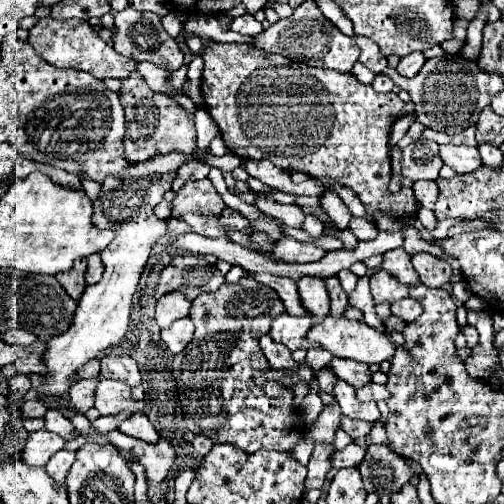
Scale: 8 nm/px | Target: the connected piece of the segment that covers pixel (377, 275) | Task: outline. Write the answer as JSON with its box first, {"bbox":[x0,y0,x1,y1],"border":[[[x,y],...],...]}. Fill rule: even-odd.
{"bbox":[371,269,407,303],"border":[[[379,269],[371,275],[371,295],[375,303],[393,303],[397,299],[407,297],[407,285],[401,285],[393,275],[389,275],[387,271]]]}

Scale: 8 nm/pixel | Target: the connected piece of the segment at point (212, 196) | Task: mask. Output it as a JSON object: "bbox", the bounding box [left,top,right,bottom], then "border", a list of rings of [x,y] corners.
{"bbox":[171,179,227,239],"border":[[[211,179],[187,181],[173,199],[171,217],[187,223],[199,235],[219,239],[225,237],[221,229],[221,213],[227,209],[223,197],[213,187]]]}

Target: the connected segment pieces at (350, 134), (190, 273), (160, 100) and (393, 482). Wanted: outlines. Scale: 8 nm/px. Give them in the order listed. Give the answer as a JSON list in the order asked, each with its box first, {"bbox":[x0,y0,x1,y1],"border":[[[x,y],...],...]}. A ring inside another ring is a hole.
[{"bbox":[201,43,421,221],"border":[[[209,43],[203,47],[201,57],[205,61],[201,77],[201,95],[205,109],[217,123],[225,147],[241,159],[269,159],[273,165],[285,171],[301,171],[317,181],[335,179],[341,185],[355,191],[367,211],[369,221],[377,221],[377,215],[391,219],[413,219],[421,207],[413,189],[401,187],[399,193],[389,191],[391,181],[391,157],[389,135],[391,125],[401,115],[405,103],[397,93],[377,93],[371,85],[357,81],[353,73],[337,73],[333,69],[319,69],[299,61],[291,61],[281,55],[261,53],[259,49],[239,43]]]},{"bbox":[153,257,225,301],"border":[[[175,257],[161,269],[153,297],[159,299],[169,291],[181,291],[193,301],[201,291],[217,291],[225,283],[225,277],[215,265],[205,265],[199,257]]]},{"bbox":[119,71,207,163],"border":[[[133,71],[125,81],[121,81],[119,91],[121,105],[125,109],[125,159],[131,163],[149,161],[155,155],[165,153],[185,153],[195,161],[207,161],[207,151],[197,147],[195,137],[195,115],[183,109],[171,95],[157,93],[149,89],[143,77]]]},{"bbox":[359,445,415,497],"border":[[[369,445],[359,465],[359,471],[363,477],[365,491],[377,493],[379,497],[391,497],[415,475],[407,459],[397,453],[391,453],[385,445]]]}]

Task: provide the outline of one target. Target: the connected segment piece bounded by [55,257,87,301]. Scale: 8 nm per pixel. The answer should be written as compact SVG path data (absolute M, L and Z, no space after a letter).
M81 257L75 261L73 269L69 273L57 273L57 281L61 283L61 287L69 293L69 297L73 297L73 301L79 301L85 289L85 269L87 269L87 259Z

